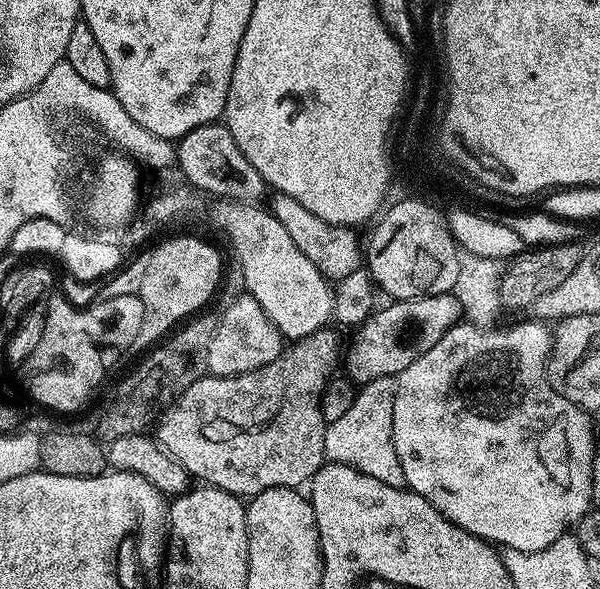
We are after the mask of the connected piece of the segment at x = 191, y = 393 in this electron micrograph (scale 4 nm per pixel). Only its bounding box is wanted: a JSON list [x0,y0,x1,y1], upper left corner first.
[156,330,344,497]

